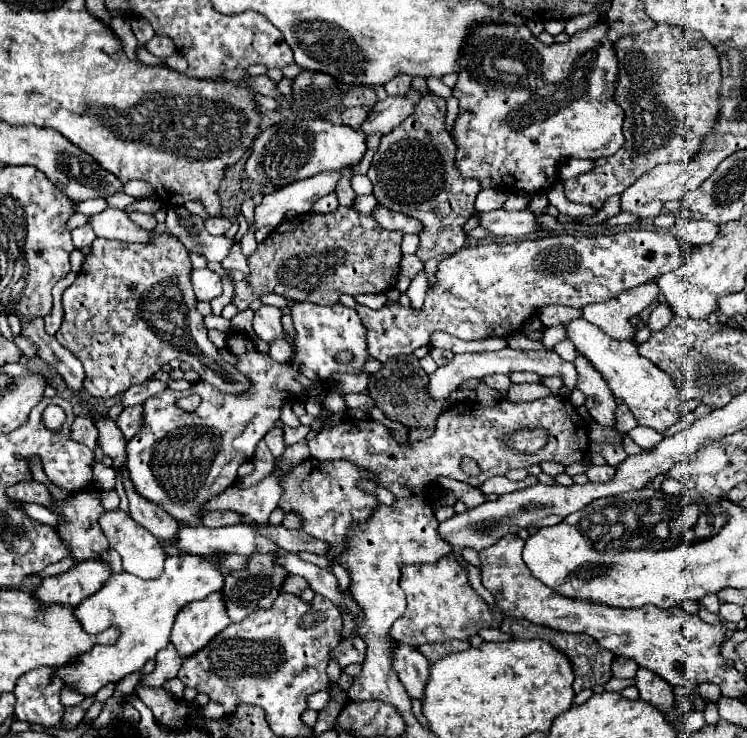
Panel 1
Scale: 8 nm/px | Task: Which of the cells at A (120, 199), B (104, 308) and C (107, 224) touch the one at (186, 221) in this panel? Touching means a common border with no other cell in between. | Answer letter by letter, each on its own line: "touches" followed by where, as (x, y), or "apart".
A: apart
B: touches (181, 243)
C: apart

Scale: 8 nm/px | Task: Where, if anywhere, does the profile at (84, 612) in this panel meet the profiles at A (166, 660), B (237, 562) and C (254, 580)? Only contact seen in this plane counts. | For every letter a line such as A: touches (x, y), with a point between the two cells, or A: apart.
A: touches (160, 650)
B: touches (219, 567)
C: touches (222, 584)

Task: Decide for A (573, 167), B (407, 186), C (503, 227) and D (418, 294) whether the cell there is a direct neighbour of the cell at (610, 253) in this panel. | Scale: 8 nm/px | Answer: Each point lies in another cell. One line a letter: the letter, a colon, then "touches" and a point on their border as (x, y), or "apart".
A: apart
B: touches (458, 250)
C: touches (518, 239)
D: touches (422, 303)

